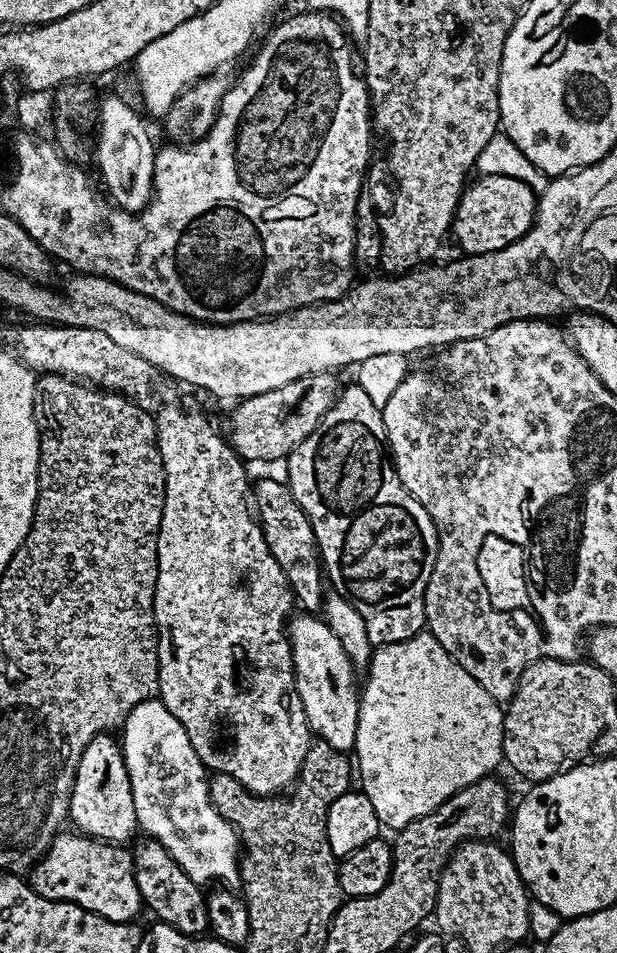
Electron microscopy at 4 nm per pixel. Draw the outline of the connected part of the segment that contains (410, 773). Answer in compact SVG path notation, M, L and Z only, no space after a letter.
M425 630L410 638L406 642L394 642L393 644L381 644L372 653L366 669L368 681L359 693L360 709L358 710L358 734L356 735L356 746L354 749L354 764L358 769L358 784L370 798L370 806L374 806L374 814L378 814L381 825L385 829L399 830L405 828L410 822L422 818L433 812L442 802L446 802L458 790L462 790L467 784L475 784L476 781L484 779L485 776L495 773L496 767L501 767L504 759L504 708L446 650L442 650L442 642L434 638L432 633Z

